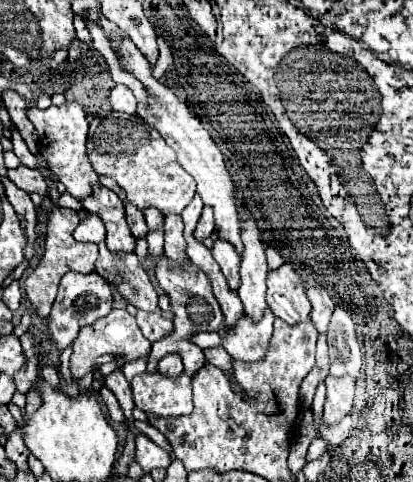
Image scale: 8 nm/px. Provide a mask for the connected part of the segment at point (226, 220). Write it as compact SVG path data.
M123 40L121 50L117 52L117 58L121 62L121 66L131 72L137 80L143 82L143 86L147 88L147 106L137 106L137 114L149 122L151 126L155 126L159 130L159 134L165 138L165 142L177 152L177 160L179 164L195 178L197 182L197 194L203 198L205 206L211 206L215 212L215 226L217 226L217 234L219 238L231 242L237 250L239 256L243 256L243 242L241 242L241 222L239 222L239 210L237 210L237 198L235 198L235 184L231 174L225 168L223 162L223 154L217 148L217 144L211 140L209 132L201 126L199 118L195 114L189 112L187 104L181 102L165 84L161 84L157 78L153 78L153 68L147 66L147 60L143 58L143 54L139 54L139 50L133 46L131 40Z

